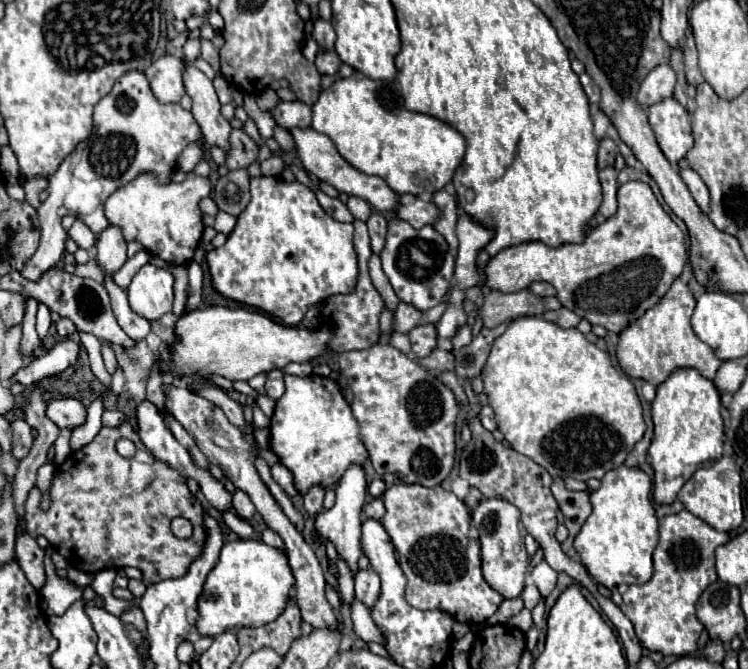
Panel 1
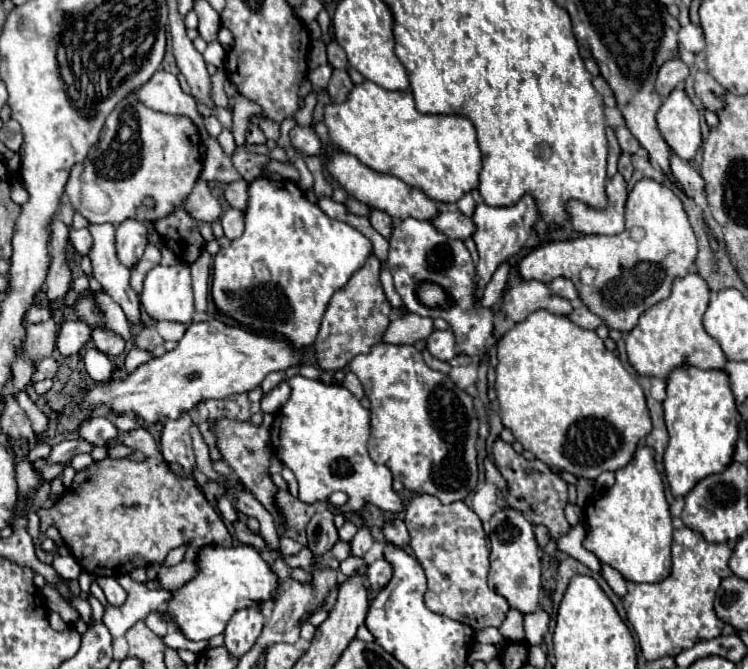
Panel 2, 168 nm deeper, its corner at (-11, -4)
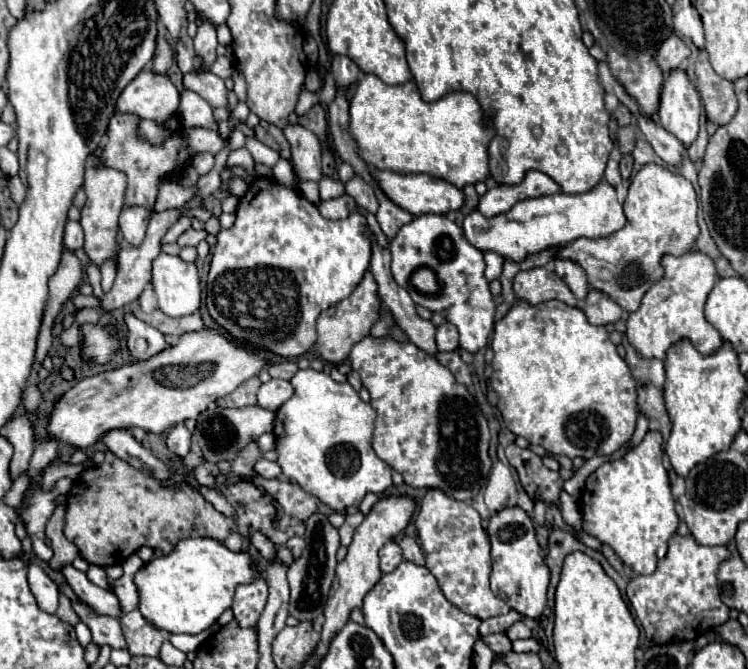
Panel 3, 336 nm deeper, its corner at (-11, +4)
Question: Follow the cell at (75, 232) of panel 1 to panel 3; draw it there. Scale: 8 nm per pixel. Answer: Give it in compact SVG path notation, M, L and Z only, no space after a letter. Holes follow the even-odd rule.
M67 222L67 226L65 226L65 240L63 240L63 244L65 244L65 248L67 250L77 250L77 248L83 248L83 238L85 238L85 234L83 234L83 228L81 228L81 224L79 222Z

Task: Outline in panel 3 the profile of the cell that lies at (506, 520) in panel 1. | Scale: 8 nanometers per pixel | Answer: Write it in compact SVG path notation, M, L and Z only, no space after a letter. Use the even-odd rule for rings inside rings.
M519 506L503 508L489 518L489 540L491 540L491 586L505 600L505 604L527 618L539 618L543 614L547 602L547 586L549 586L549 570L545 560L539 554L539 544L535 538L533 520Z

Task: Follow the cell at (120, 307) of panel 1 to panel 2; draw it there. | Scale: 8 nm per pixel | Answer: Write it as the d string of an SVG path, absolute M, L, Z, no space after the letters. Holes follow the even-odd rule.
M89 224L89 232L93 236L93 246L89 250L89 260L93 264L93 276L103 286L111 298L123 308L129 322L139 322L139 298L129 286L131 270L123 266L117 258L115 250L115 226L105 224Z

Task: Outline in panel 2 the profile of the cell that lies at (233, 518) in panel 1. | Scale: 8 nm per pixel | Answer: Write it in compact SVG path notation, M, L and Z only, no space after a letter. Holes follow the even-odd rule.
M229 496L219 498L217 508L219 508L219 512L221 512L221 518L223 518L223 520L229 520L229 522L235 522L235 520L237 520L237 510L233 508L233 504L231 504L231 498L229 498Z

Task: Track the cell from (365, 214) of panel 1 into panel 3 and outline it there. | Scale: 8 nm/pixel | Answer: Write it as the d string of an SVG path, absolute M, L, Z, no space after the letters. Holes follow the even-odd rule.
M343 194L339 198L333 198L333 200L321 200L317 204L319 212L329 218L329 220L341 220L341 218L347 218L351 212L357 210L357 202L353 200L353 196L349 194Z

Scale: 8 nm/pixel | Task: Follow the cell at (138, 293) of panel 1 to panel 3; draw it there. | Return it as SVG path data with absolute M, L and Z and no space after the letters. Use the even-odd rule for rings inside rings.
M161 252L153 260L153 290L159 310L167 316L181 318L197 312L201 302L201 286L195 264L183 262L179 256Z

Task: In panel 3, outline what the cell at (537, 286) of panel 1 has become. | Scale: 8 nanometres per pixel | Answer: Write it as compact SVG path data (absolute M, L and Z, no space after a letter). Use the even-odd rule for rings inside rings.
M557 260L555 274L571 288L571 292L575 294L577 300L583 300L587 296L587 292L589 292L587 276L579 264L575 264L571 260Z

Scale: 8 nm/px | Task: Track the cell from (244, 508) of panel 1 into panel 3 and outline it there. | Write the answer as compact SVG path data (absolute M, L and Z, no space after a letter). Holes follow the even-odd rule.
M259 530L251 532L251 544L261 552L261 556L263 556L265 560L271 560L271 556L275 554L273 542L271 542L263 532L259 532Z

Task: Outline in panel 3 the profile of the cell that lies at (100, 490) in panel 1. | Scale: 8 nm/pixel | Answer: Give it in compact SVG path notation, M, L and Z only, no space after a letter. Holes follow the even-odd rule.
M105 452L105 460L99 466L85 468L79 478L73 482L73 488L67 494L67 514L65 514L65 536L79 548L81 556L89 564L97 566L113 566L123 564L131 554L135 554L141 546L149 546L153 550L161 550L163 554L171 554L183 538L207 536L207 538L227 538L237 532L235 520L217 512L191 484L185 482L183 474L175 474L175 484L163 484L153 476L147 476L143 470L133 468L129 462L119 456Z

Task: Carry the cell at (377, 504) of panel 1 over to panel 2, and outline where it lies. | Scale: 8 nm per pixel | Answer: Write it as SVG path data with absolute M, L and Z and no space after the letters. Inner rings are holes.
M389 520L383 530L385 530L385 538L387 538L389 544L393 544L397 548L407 548L409 546L409 532L407 532L405 522Z

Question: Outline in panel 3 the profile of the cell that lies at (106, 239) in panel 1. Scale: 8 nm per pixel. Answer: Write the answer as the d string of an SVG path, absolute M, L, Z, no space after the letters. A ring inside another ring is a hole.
M139 206L125 208L119 216L119 228L123 232L123 240L131 246L139 246L145 238L149 218L151 218L151 212L145 208L139 208Z

